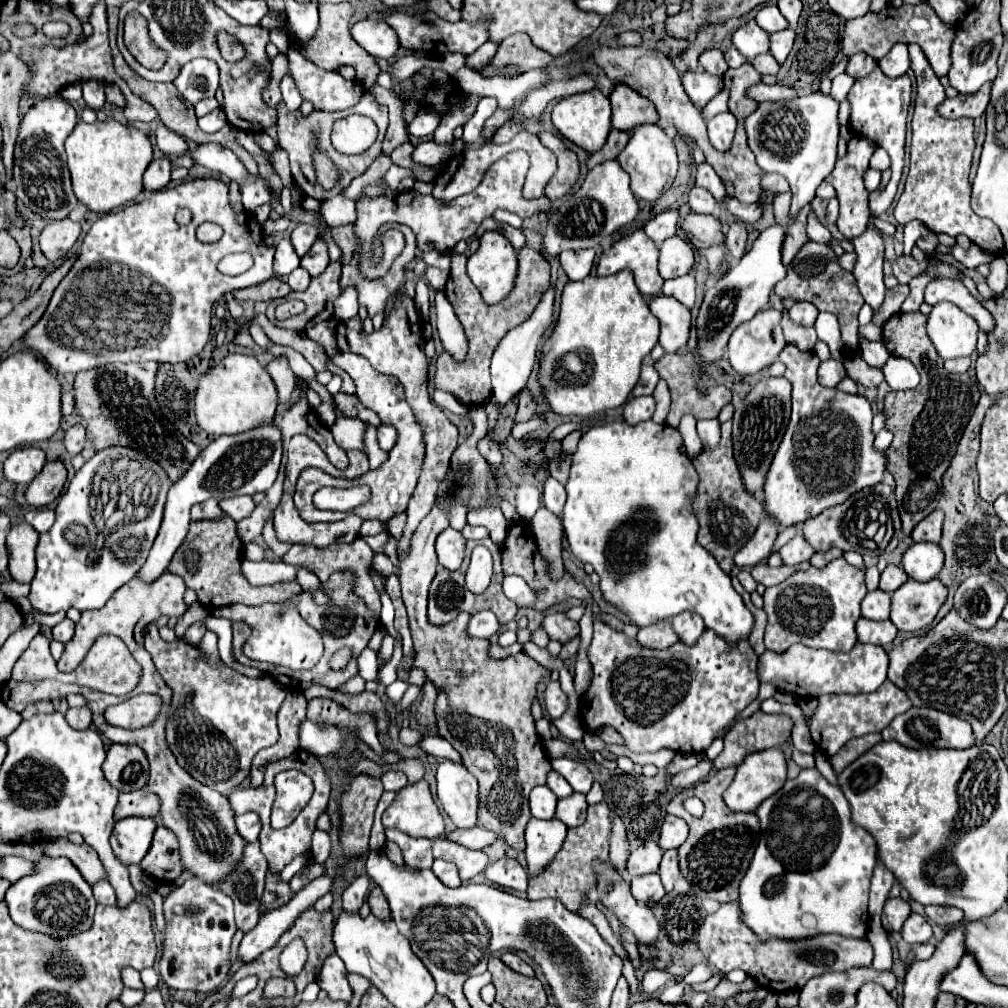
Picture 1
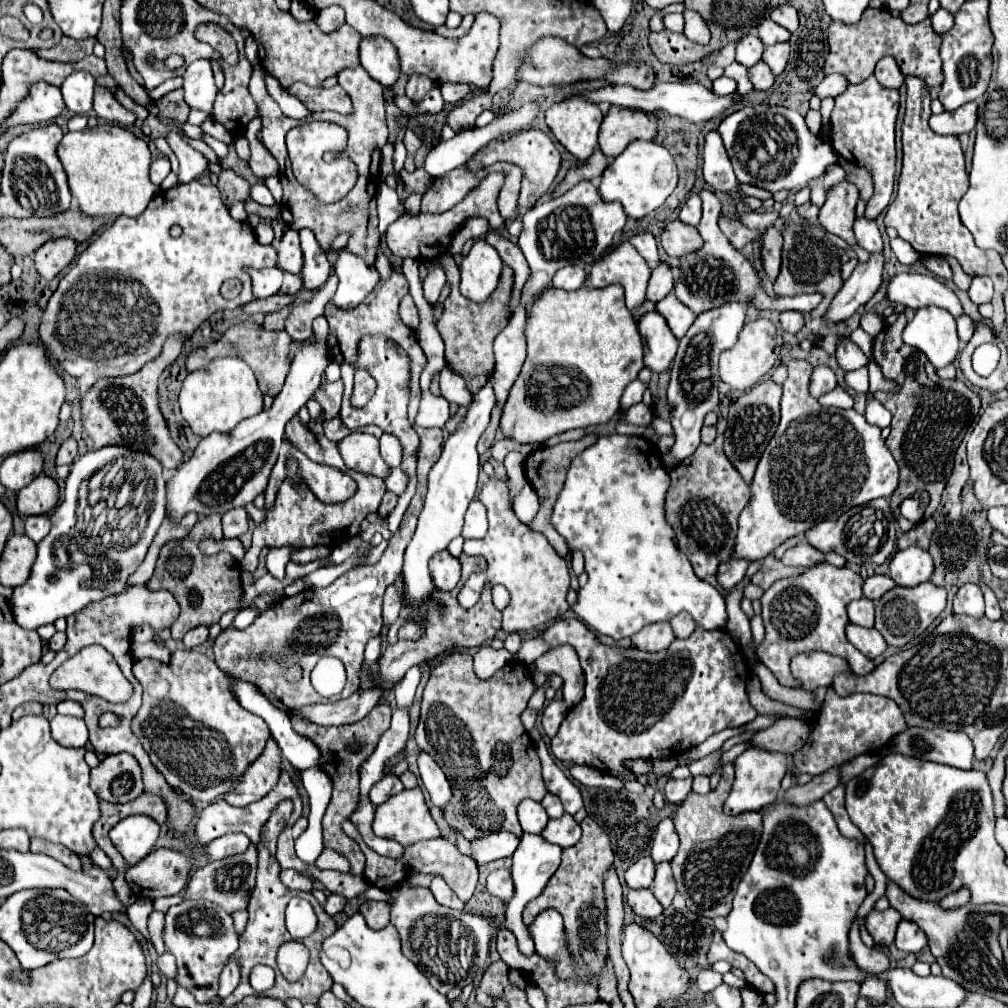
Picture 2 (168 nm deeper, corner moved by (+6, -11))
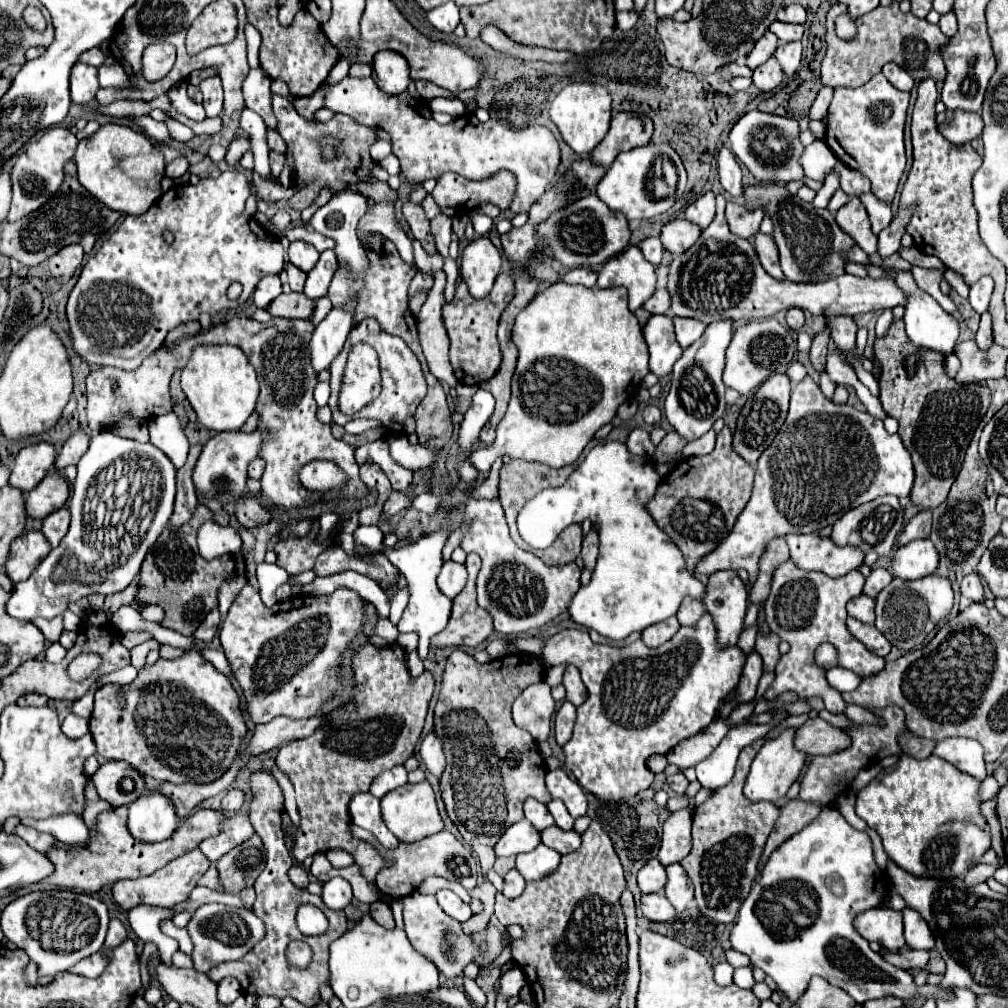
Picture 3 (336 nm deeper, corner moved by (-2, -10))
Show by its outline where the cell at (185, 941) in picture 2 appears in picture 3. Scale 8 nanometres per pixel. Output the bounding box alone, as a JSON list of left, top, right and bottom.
[186,904,264,974]

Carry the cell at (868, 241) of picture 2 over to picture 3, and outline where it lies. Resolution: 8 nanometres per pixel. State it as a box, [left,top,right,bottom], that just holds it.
[860,194,892,236]

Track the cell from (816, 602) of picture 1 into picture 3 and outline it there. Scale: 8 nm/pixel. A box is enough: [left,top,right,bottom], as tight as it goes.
[764,560,884,700]

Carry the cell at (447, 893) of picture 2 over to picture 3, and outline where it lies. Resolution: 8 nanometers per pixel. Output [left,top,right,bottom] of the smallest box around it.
[436,890,472,922]

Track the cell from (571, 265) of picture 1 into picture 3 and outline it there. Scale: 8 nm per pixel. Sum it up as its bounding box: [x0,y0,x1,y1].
[562,268,596,286]

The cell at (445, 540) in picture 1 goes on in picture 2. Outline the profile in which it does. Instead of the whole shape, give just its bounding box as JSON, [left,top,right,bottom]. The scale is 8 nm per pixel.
[430,551,460,591]

